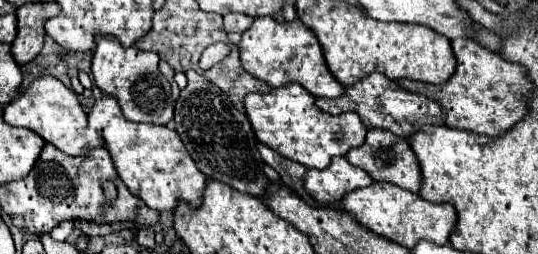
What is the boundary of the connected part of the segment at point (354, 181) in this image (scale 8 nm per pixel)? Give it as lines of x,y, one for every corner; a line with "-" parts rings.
337,156
325,170
307,168
305,192
319,204
329,204
341,202
347,192
369,186
371,182
373,180
365,170
349,164
347,158

